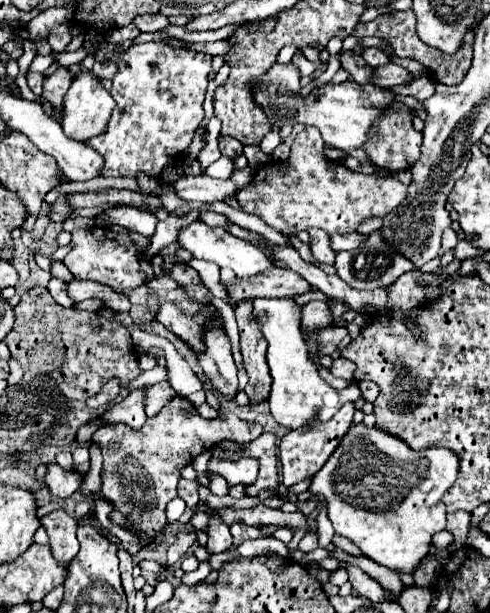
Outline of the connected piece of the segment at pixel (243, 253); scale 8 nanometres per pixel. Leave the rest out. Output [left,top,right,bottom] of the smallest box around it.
[177,221,273,279]

